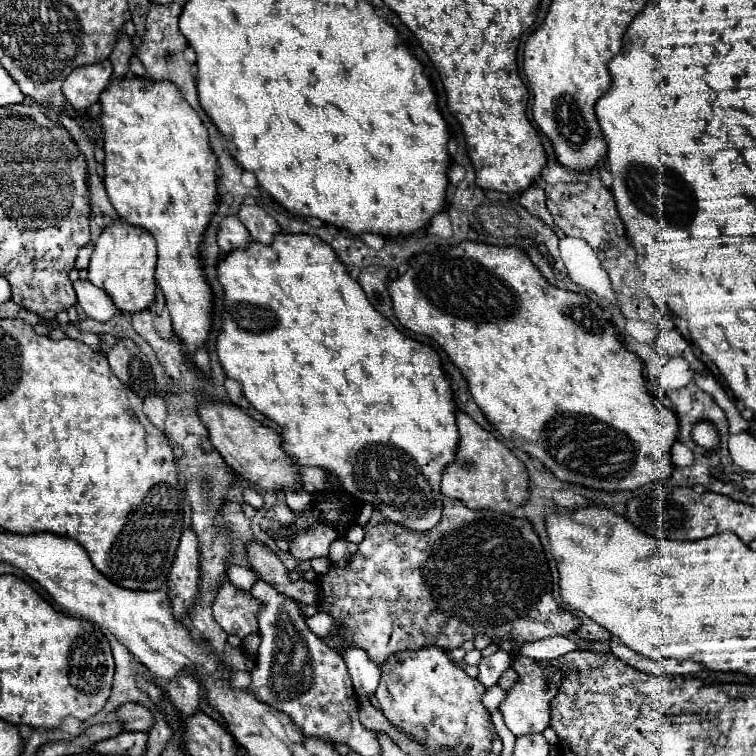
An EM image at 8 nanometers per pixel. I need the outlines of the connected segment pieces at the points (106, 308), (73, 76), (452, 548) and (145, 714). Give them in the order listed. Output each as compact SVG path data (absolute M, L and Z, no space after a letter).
M78 279L74 283L74 291L78 295L78 303L82 305L84 313L96 321L110 321L116 313L120 313L116 305L112 305L112 299L108 297L108 293L100 291L90 281Z
M110 61L76 67L76 71L72 71L64 81L62 93L74 109L88 109L98 101L100 93L108 85L108 79L112 79Z
M444 499L442 501L442 519L436 527L432 527L432 531L408 531L406 527L400 527L400 523L386 523L384 515L380 515L380 511L372 511L370 521L364 525L364 541L358 545L358 551L352 555L348 569L340 569L340 567L330 567L328 573L324 573L320 577L320 587L322 587L322 599L318 603L318 609L336 617L338 623L344 625L344 635L358 645L360 649L364 649L368 653L368 657L382 665L392 653L404 651L404 649L422 649L422 647L430 647L436 645L444 651L452 651L464 645L464 641L474 639L478 633L488 635L500 649L508 651L510 655L516 655L516 647L528 641L538 641L538 639L546 639L546 637L554 637L554 635L570 635L580 623L578 619L570 613L570 611L560 611L558 603L552 597L552 577L542 553L542 545L538 541L538 535L534 533L532 525L528 523L528 519L522 517L510 517L506 513L496 513L496 511L472 511L468 509L464 503L460 503L458 499Z
M126 703L118 707L116 721L122 723L122 731L148 731L152 725L152 715L142 705Z

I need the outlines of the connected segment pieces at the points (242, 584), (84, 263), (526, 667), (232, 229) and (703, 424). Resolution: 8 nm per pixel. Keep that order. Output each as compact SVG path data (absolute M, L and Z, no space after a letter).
M228 565L226 577L232 579L232 583L238 585L240 589L244 589L244 591L250 591L254 579L258 579L258 575L256 575L252 569L248 569L248 567L238 567L238 565Z
M88 243L86 247L82 247L82 249L78 251L78 259L76 259L76 269L78 269L78 271L82 271L82 269L88 267L90 255L92 255L92 243Z
M516 657L512 667L518 671L520 681L506 693L506 699L500 705L504 723L516 737L522 737L526 733L542 733L550 723L550 699L556 695L560 673L556 669L552 673L548 669L544 671L542 667L538 667L538 661L528 657Z
M228 215L220 227L218 227L218 235L216 235L216 241L220 245L220 249L224 253L232 251L232 249L242 249L248 245L248 229L240 223L240 219L236 215Z
M698 421L692 427L692 439L704 449L720 449L720 433L712 421Z

